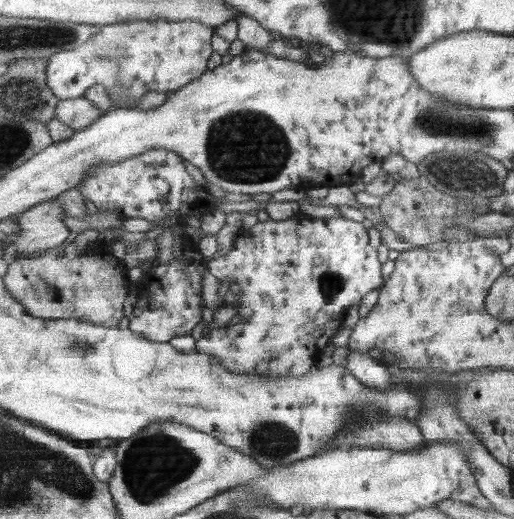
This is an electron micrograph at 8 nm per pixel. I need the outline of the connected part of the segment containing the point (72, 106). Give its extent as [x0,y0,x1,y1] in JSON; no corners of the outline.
[56,96,104,131]

